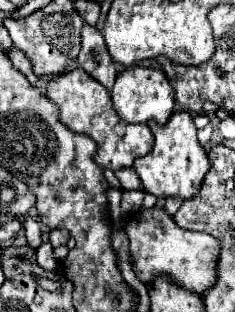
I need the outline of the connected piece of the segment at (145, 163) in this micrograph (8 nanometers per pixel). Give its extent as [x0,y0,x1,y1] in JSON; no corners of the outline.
[134,110,210,198]

